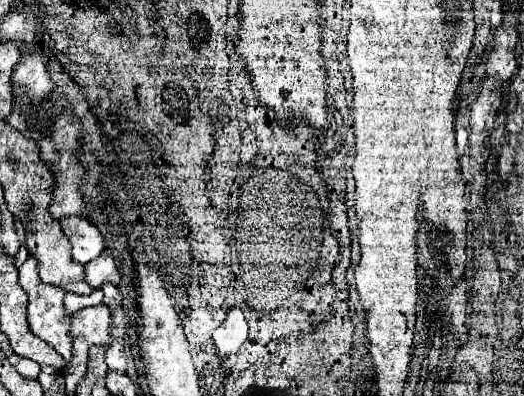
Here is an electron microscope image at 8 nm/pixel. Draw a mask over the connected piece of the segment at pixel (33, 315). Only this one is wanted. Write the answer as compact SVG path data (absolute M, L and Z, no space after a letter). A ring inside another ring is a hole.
M29 255L29 259L19 267L19 283L23 285L23 289L29 295L29 307L27 307L27 323L29 323L29 329L37 337L41 337L43 341L47 341L65 359L65 367L67 367L69 361L73 359L73 335L69 333L71 331L71 315L67 315L65 305L63 305L65 291L61 287L43 283L39 279L37 259L33 255Z

